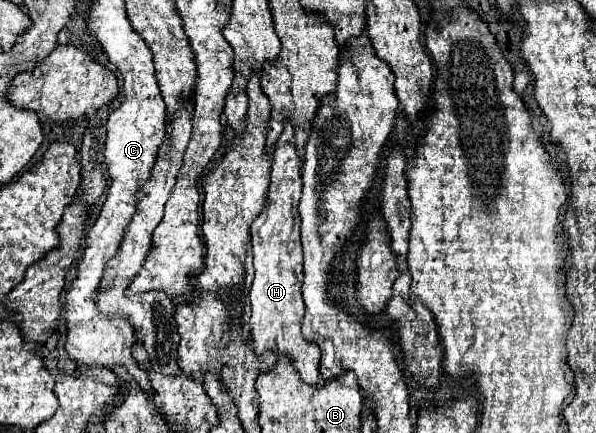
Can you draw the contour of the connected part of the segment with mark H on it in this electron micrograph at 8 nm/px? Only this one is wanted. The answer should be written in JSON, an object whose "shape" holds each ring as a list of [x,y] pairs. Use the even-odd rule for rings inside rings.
{"shape":[[[287,122],[283,134],[273,148],[271,186],[261,214],[251,224],[253,268],[255,278],[249,290],[251,302],[251,346],[255,354],[271,350],[279,356],[289,356],[301,380],[315,386],[319,380],[319,348],[309,344],[301,334],[305,304],[301,296],[303,284],[303,252],[299,238],[299,198],[301,198],[301,160],[295,152],[293,126]]]}

